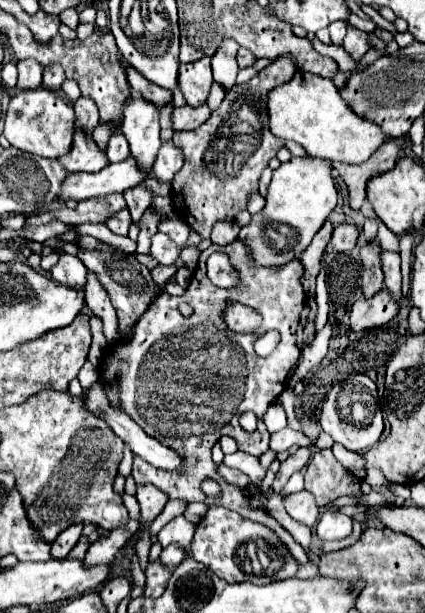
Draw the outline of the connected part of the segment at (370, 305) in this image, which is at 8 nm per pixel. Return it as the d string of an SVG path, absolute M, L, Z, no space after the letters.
M380 291L372 299L358 299L352 305L350 329L354 333L360 333L382 327L398 313L398 307L398 301L392 301L386 291Z

